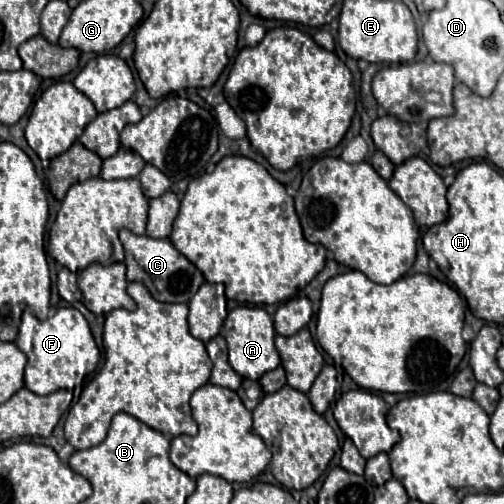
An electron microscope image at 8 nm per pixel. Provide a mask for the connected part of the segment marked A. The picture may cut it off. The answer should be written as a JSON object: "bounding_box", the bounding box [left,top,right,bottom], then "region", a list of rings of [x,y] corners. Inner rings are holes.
{"bounding_box":[220,306,280,380],"region":[[[238,306],[228,312],[224,326],[220,330],[220,336],[224,336],[228,344],[228,356],[230,356],[230,366],[238,370],[242,378],[248,380],[260,380],[262,374],[276,370],[280,366],[280,356],[274,348],[274,324],[266,310],[254,308],[254,306]]]}

